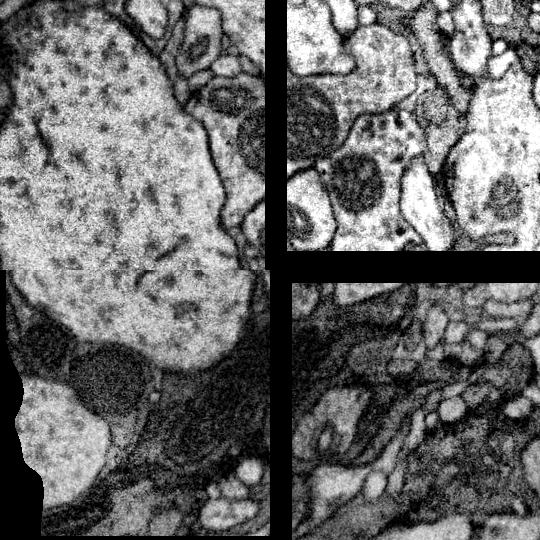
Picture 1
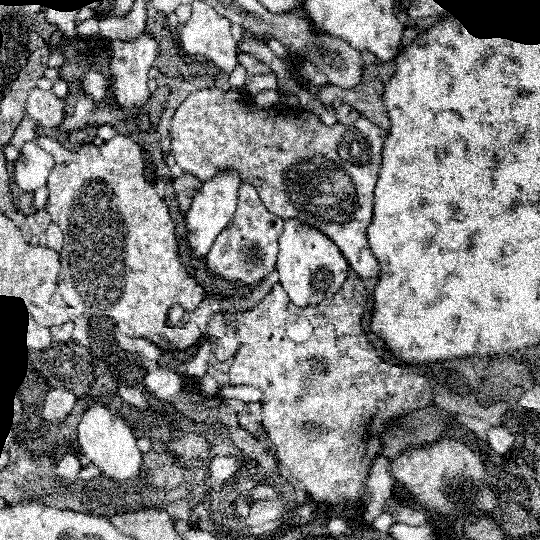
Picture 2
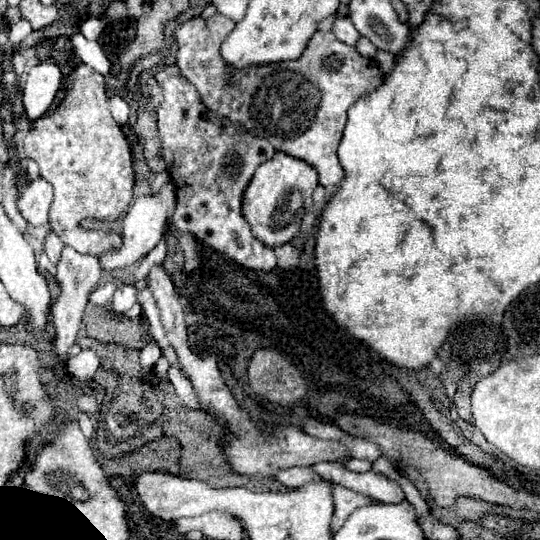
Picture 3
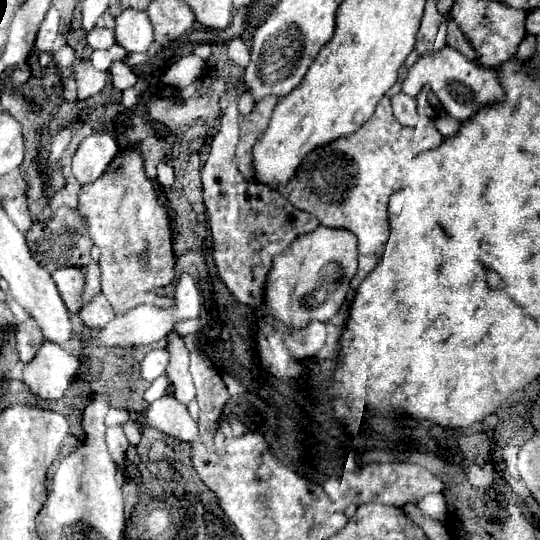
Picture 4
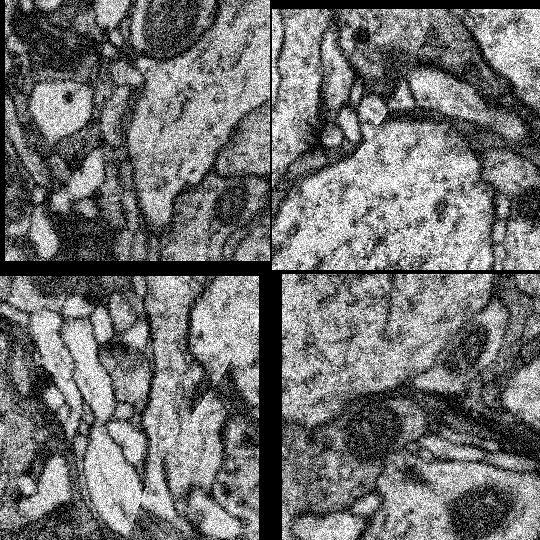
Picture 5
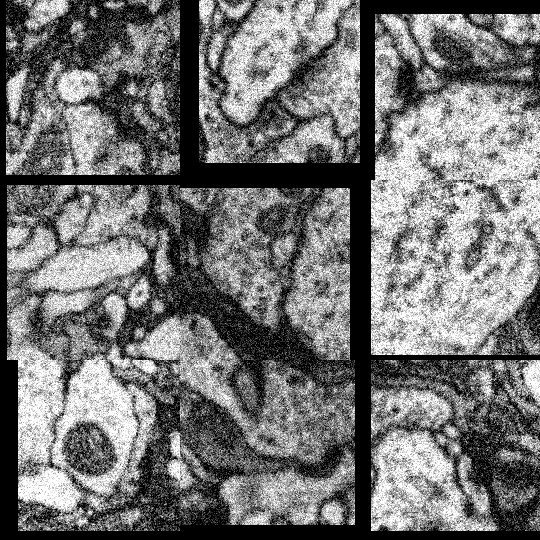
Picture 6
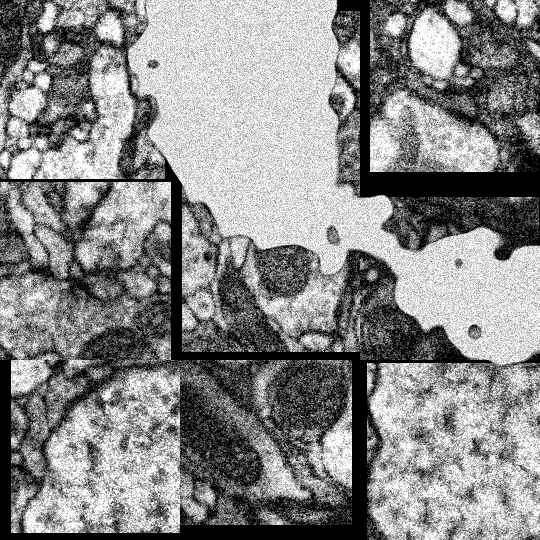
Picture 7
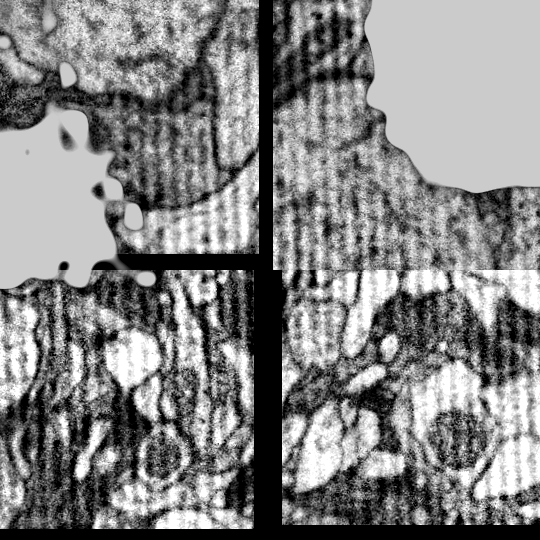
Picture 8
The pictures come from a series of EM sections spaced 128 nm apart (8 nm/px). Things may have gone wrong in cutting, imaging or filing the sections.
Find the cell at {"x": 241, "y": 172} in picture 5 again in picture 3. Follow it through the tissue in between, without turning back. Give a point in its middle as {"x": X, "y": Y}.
{"x": 300, "y": 106}

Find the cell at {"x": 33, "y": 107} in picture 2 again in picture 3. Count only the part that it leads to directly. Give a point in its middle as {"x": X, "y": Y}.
{"x": 40, "y": 17}

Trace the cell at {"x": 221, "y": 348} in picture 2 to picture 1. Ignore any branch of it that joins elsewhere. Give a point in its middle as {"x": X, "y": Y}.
{"x": 436, "y": 321}

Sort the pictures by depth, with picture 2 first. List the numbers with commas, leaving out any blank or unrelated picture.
2, 7, 1, 3, 4, 6, 8, 5

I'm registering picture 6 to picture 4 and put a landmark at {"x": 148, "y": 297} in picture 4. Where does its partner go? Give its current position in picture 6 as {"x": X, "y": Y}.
{"x": 131, "y": 230}

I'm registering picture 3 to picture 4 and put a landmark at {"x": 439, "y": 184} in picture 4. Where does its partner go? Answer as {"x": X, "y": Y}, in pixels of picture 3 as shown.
{"x": 387, "y": 137}

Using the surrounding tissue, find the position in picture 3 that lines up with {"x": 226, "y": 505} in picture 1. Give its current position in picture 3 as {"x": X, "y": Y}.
{"x": 361, "y": 472}

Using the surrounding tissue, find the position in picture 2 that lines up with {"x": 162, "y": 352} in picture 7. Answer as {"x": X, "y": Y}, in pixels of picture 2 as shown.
{"x": 353, "y": 174}

